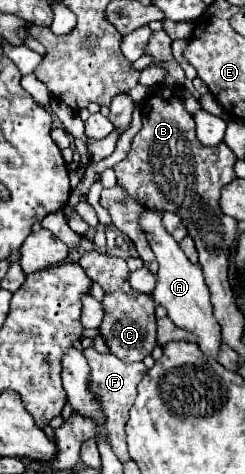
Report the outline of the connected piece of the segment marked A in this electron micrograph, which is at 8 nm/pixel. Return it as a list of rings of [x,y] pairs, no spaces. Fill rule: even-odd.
[[[145,210],[139,218],[139,224],[143,232],[147,234],[147,242],[157,258],[159,270],[157,270],[157,286],[153,290],[153,300],[161,306],[167,308],[169,318],[175,322],[175,326],[189,330],[197,336],[199,348],[203,354],[211,354],[213,358],[219,354],[219,344],[221,344],[221,328],[217,326],[217,320],[213,316],[213,308],[209,302],[209,290],[205,286],[201,268],[197,264],[191,264],[189,258],[183,254],[179,248],[179,242],[171,238],[171,234],[165,230],[163,222],[163,212],[161,210]]]

